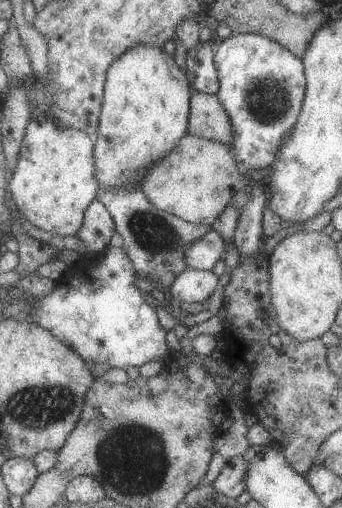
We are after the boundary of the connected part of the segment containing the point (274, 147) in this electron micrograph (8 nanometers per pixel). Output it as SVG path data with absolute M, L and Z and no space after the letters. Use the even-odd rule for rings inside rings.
M245 33L231 35L219 43L215 49L214 65L219 79L216 97L225 107L236 134L234 143L229 146L229 149L233 152L243 177L249 178L247 169L272 166L283 139L291 131L291 125L295 125L297 121L306 87L303 61L295 57L293 53L289 53L279 43L263 35Z

